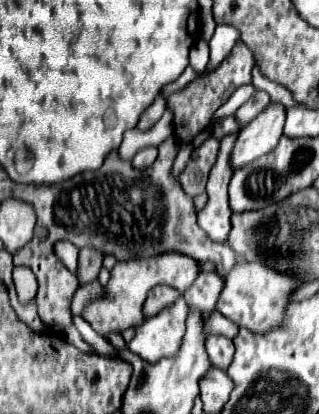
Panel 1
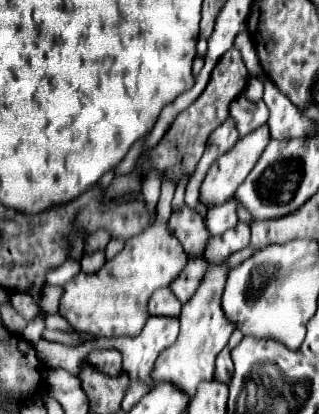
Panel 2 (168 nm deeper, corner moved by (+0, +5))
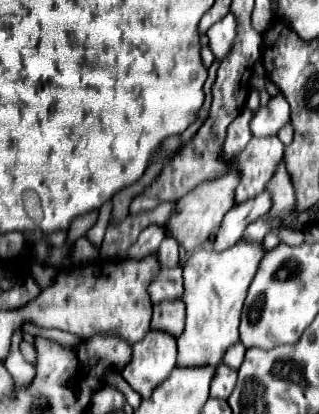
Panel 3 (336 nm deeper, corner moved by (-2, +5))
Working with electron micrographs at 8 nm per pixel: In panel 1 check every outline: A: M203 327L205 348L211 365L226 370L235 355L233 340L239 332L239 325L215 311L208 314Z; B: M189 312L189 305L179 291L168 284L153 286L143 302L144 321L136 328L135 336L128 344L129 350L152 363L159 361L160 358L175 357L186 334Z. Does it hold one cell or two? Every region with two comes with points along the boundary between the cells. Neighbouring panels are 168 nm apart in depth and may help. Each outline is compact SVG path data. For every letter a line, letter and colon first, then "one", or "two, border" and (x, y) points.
A: two, border (206, 336), (216, 332), (226, 335), (232, 340)
B: two, border (181, 295), (169, 305), (144, 319)

